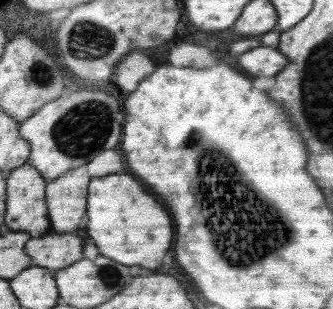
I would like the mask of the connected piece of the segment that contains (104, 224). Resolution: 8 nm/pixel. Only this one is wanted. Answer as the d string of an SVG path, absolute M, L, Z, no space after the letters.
M109 174L94 180L90 182L91 210L87 210L87 232L99 252L127 266L139 264L157 270L173 240L173 222L167 208L127 174Z

